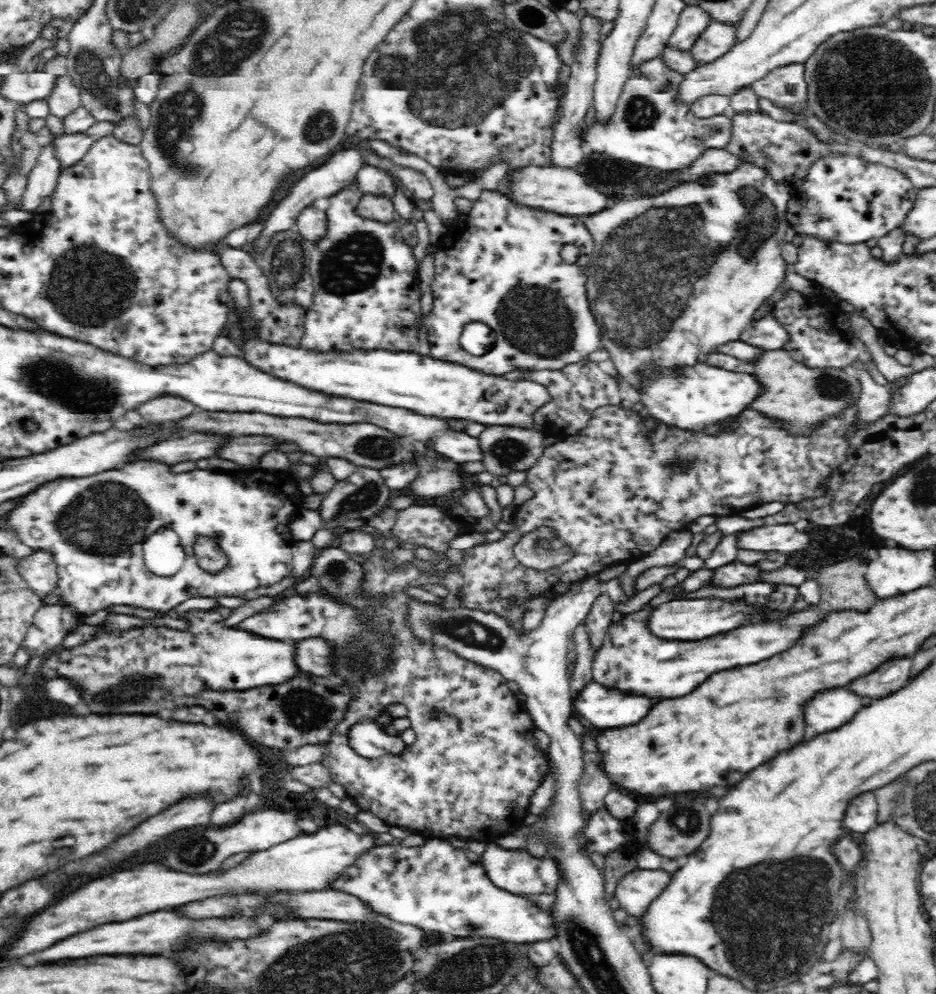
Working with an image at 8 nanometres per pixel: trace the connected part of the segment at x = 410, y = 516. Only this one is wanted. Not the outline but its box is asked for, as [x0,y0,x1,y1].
[392,504,472,554]

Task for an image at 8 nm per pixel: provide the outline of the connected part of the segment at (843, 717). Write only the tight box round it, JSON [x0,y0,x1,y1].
[802,687,862,736]

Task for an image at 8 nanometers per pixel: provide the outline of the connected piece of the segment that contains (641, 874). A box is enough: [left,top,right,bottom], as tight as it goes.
[614,867,671,914]

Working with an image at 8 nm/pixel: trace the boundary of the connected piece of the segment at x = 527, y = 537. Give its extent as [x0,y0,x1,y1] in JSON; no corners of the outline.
[513,525,576,570]

